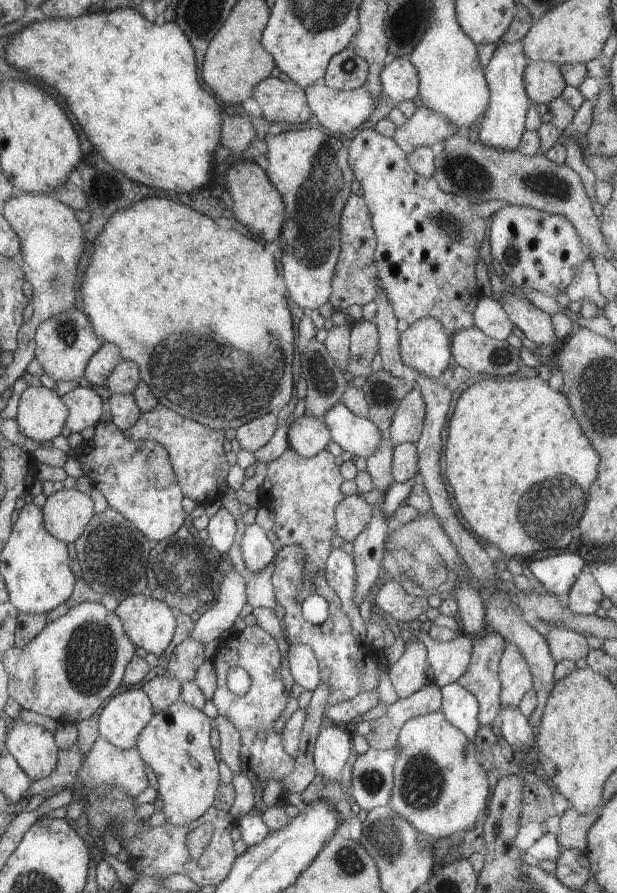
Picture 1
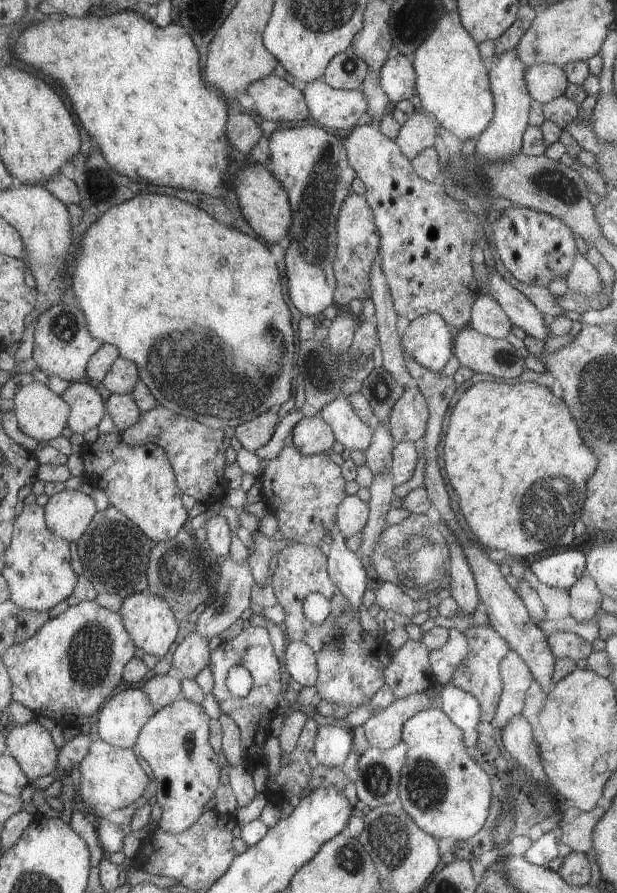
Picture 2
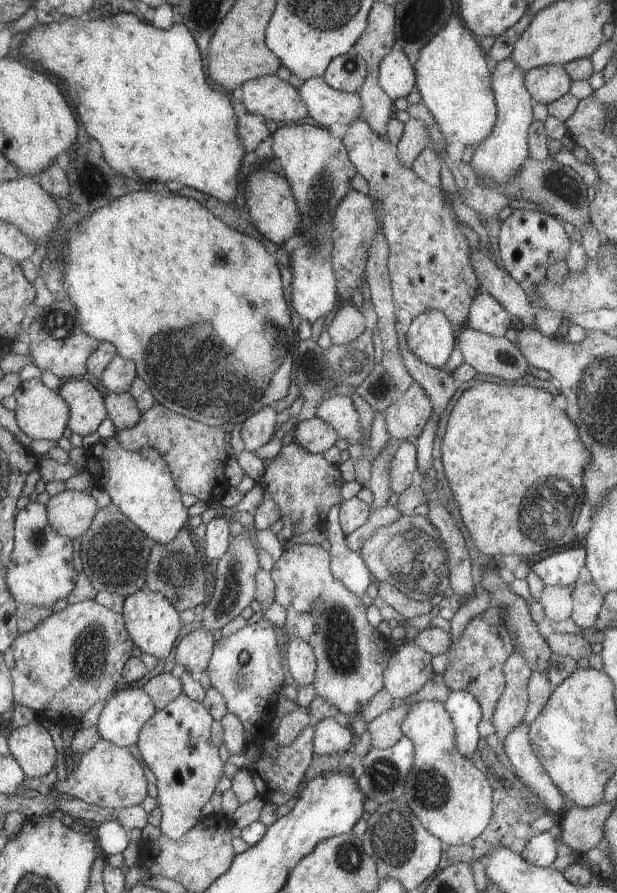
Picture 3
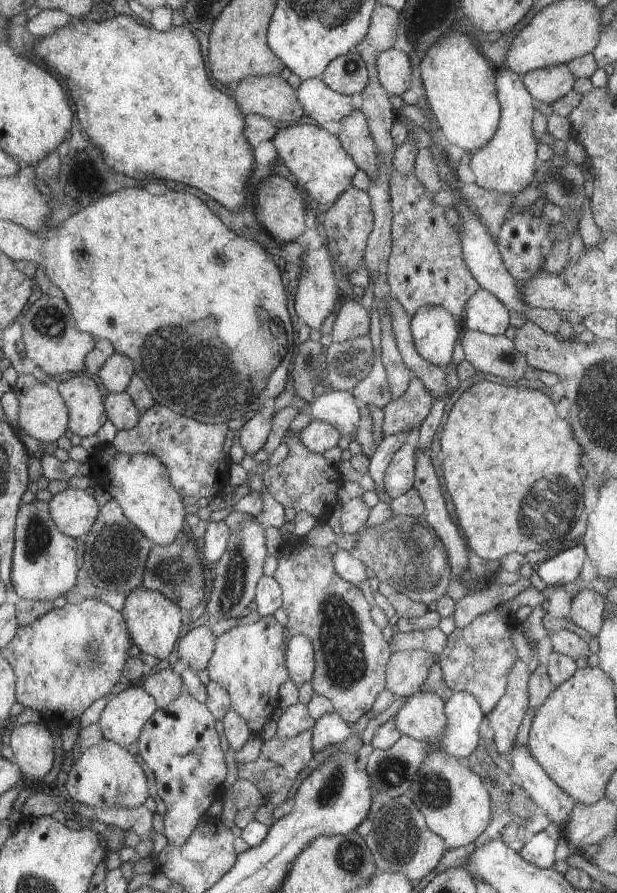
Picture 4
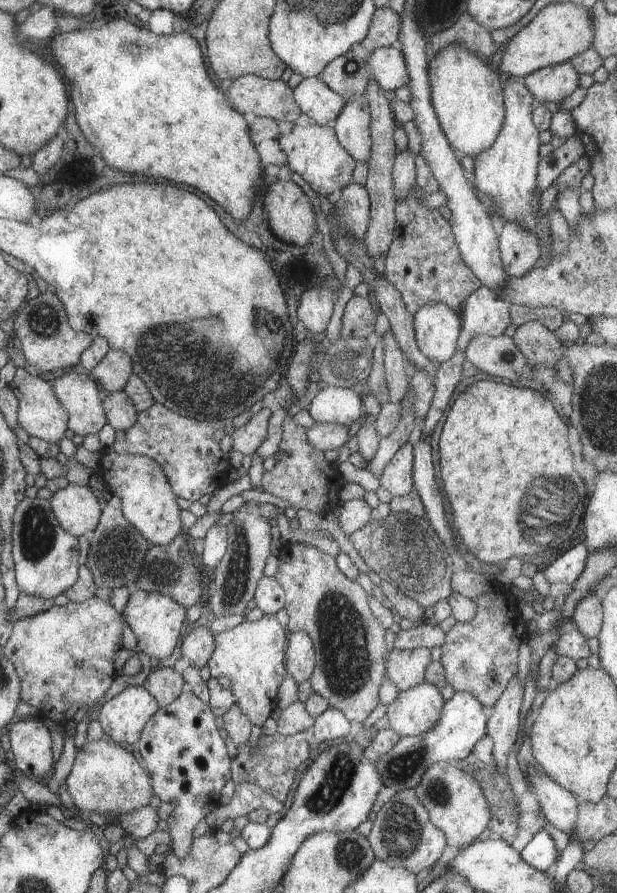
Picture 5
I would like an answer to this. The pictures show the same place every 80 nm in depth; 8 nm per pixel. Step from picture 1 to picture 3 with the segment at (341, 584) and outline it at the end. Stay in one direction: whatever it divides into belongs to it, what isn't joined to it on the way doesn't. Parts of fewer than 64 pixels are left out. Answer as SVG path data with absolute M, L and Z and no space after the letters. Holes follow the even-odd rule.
M333 506L326 515L326 538L330 541L329 555L331 558L332 574L343 582L356 596L364 596L370 586L371 571L366 566L366 560L360 552L352 551L346 545L345 534L340 528L338 506Z

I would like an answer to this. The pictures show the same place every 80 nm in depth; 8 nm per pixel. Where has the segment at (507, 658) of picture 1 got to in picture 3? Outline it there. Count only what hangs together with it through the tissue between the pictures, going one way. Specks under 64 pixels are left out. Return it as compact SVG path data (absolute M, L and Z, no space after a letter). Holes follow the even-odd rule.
M514 652L504 663L503 673L505 689L491 718L496 726L496 734L502 742L517 724L523 722L529 701L527 684L533 672L526 659L520 653Z

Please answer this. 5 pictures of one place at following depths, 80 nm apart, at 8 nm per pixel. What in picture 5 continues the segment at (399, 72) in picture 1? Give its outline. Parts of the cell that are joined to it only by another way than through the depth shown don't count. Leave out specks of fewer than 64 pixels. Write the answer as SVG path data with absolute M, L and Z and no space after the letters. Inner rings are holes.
M380 47L368 56L371 76L379 82L383 90L396 90L406 86L410 77L401 50L393 47Z

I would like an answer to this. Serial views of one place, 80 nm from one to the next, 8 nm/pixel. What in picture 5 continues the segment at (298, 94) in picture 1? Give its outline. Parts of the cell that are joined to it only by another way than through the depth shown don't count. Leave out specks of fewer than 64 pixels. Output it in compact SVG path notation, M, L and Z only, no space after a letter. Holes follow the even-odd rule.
M242 75L226 90L228 102L237 111L251 117L270 117L278 122L294 122L302 111L295 101L294 90L282 79L265 79Z

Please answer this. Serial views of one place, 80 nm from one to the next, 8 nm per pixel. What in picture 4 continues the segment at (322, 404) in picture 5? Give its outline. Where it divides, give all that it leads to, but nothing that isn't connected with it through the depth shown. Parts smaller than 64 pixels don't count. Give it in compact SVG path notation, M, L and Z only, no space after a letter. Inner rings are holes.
M327 388L327 394L310 404L312 416L337 427L342 434L355 440L360 418L360 403L349 391Z

